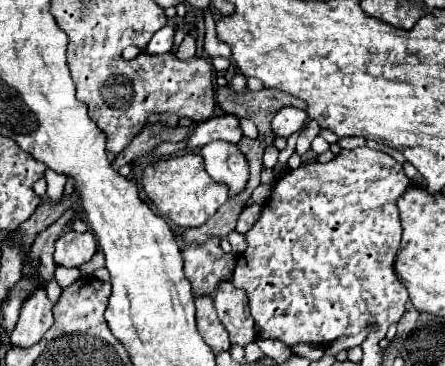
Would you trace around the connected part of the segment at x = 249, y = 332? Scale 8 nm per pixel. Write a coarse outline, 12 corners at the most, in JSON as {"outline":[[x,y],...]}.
{"outline":[[224,282],[214,306],[232,344],[254,342],[244,290]]}

